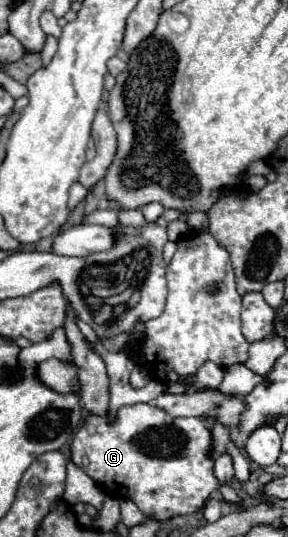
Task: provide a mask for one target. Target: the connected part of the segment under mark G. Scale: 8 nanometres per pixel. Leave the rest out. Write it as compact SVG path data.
M152 404L122 406L112 424L108 424L108 420L102 416L90 414L82 424L82 428L76 432L70 446L72 462L80 466L92 480L96 480L108 496L118 500L132 500L146 516L152 516L156 520L168 520L174 516L192 514L200 510L214 490L218 490L230 504L242 502L242 498L232 486L220 484L214 478L212 472L214 460L210 456L210 448L212 448L212 434L208 422L200 418L172 418Z

